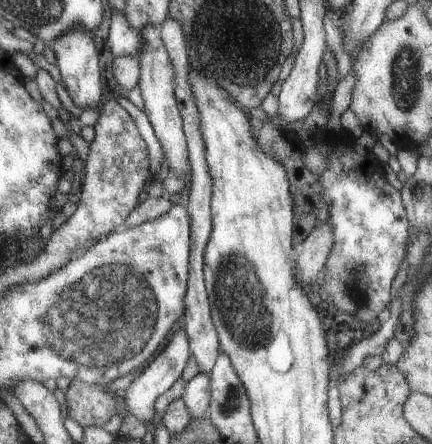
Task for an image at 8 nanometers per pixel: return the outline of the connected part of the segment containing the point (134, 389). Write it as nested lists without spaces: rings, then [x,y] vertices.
[[[175,330],[175,334],[171,334],[169,341],[164,344],[153,362],[148,362],[147,366],[139,373],[139,376],[121,392],[120,400],[123,400],[126,406],[126,413],[130,413],[141,422],[152,420],[153,402],[157,396],[163,394],[175,380],[180,378],[183,369],[185,368],[187,359],[189,358],[190,350],[188,347],[187,335],[184,330]]]

